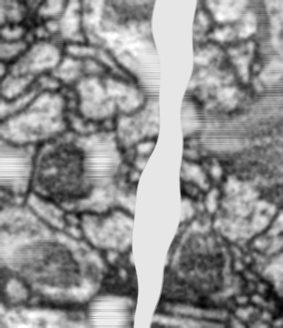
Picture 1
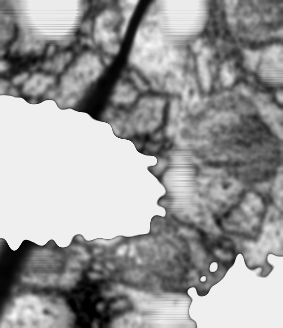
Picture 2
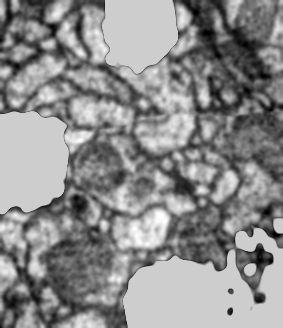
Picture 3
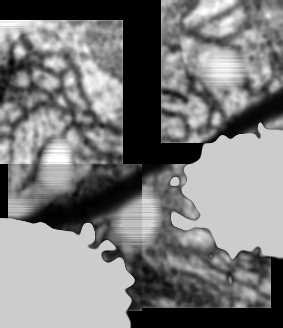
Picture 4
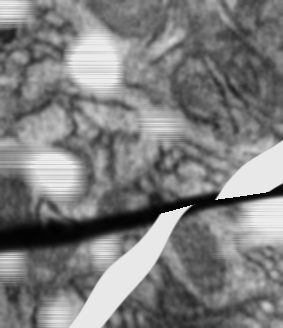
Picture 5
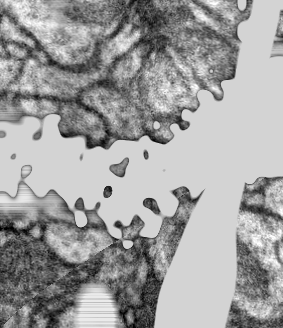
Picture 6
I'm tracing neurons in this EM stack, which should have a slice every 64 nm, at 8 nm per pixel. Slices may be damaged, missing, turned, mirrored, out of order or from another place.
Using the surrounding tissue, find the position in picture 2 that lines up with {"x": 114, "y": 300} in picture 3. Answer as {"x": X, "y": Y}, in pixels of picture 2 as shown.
{"x": 75, "y": 286}

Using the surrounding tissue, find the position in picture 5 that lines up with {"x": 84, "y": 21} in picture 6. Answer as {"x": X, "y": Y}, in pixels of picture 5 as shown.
{"x": 125, "y": 35}

